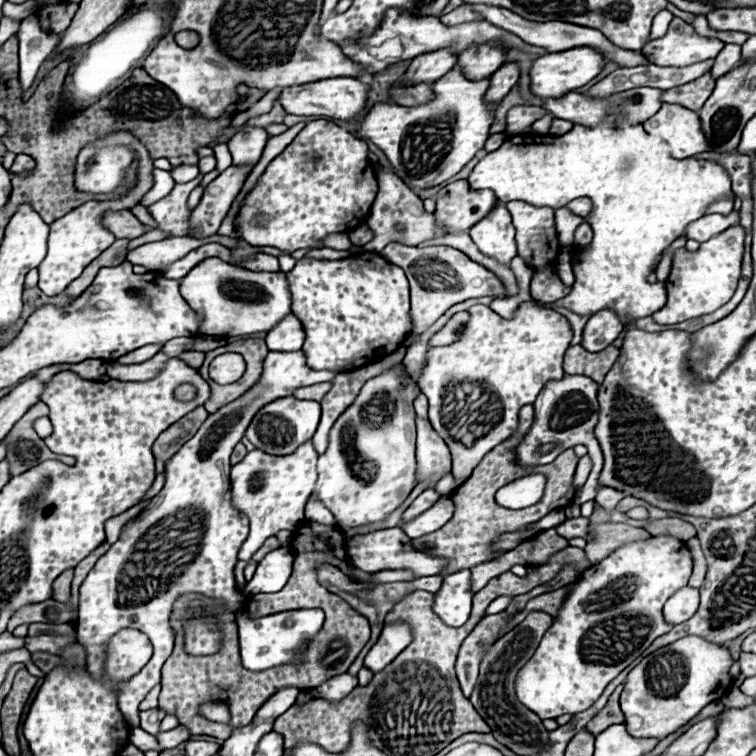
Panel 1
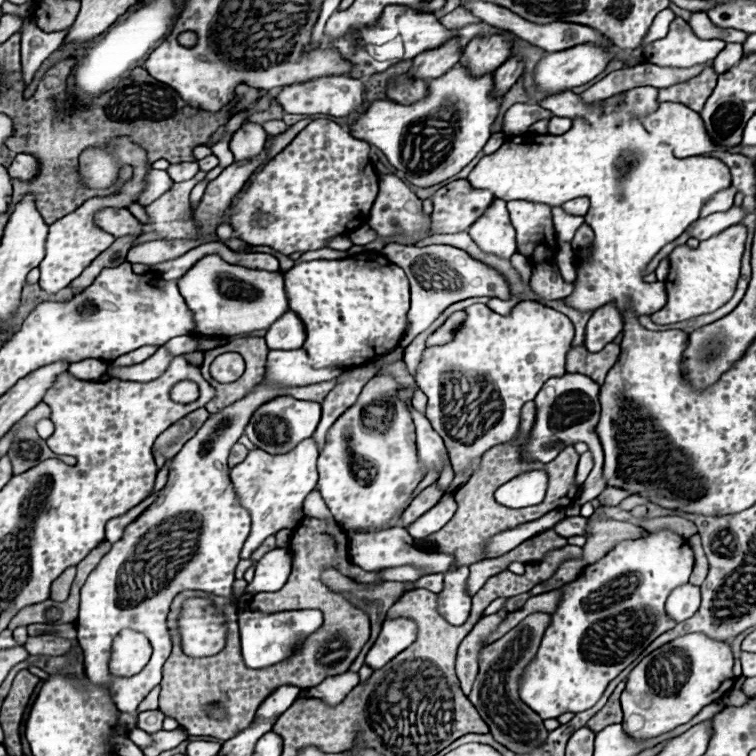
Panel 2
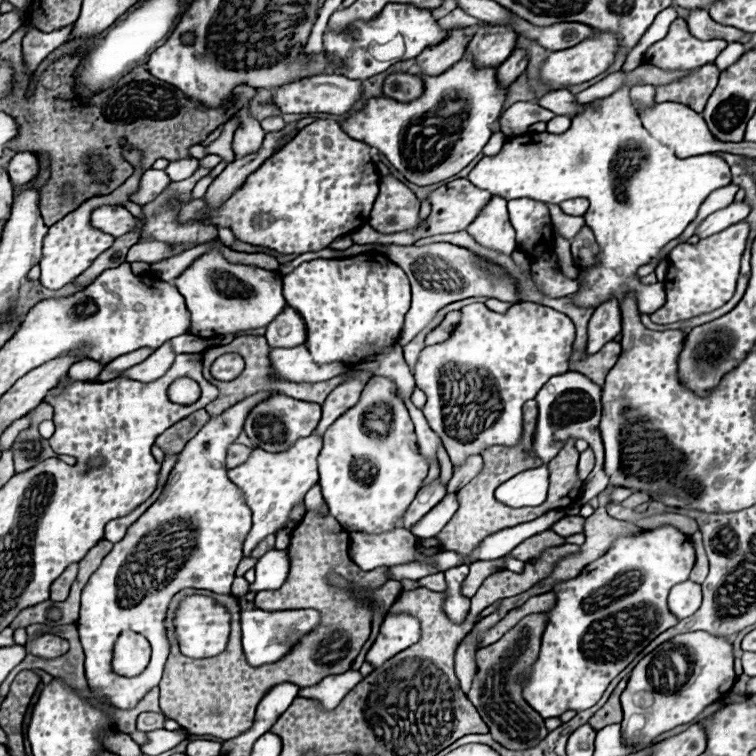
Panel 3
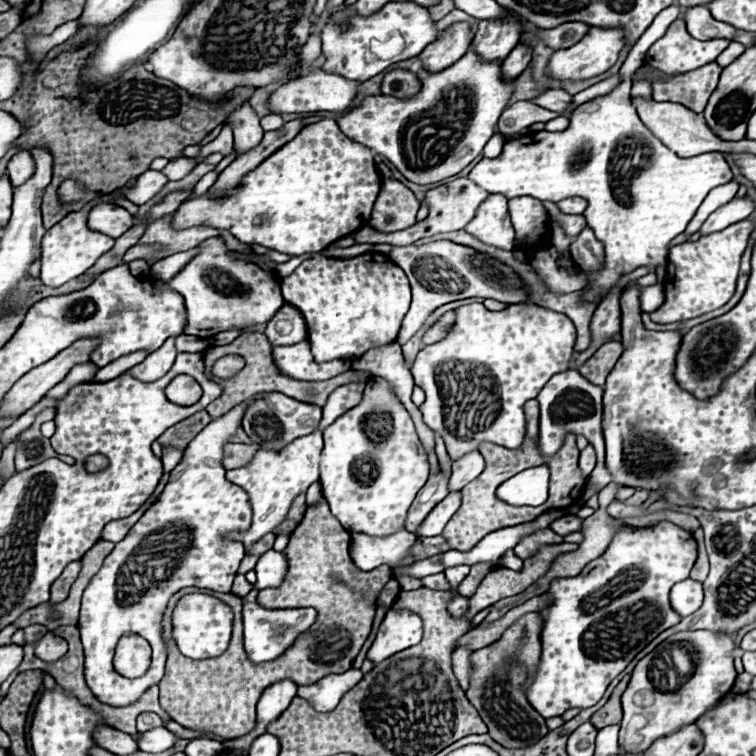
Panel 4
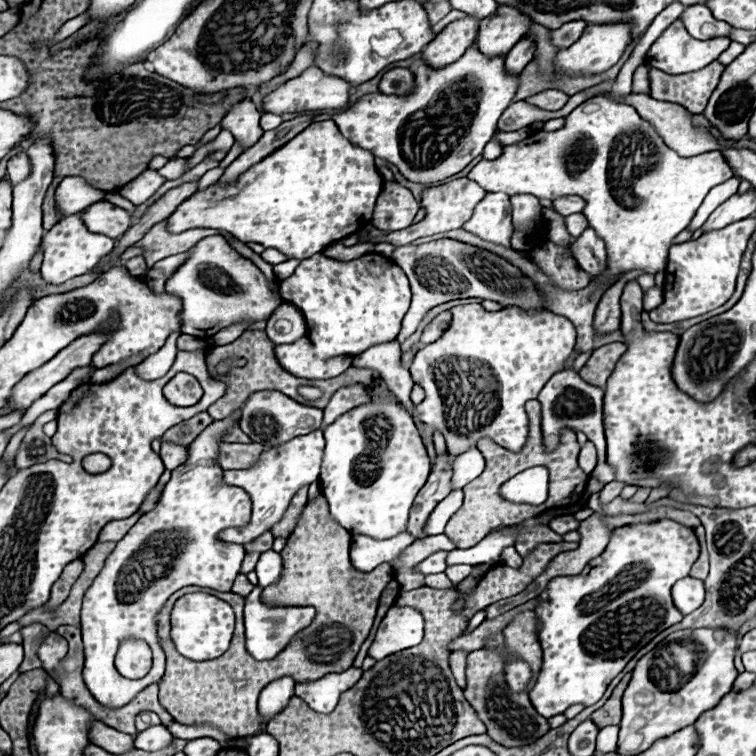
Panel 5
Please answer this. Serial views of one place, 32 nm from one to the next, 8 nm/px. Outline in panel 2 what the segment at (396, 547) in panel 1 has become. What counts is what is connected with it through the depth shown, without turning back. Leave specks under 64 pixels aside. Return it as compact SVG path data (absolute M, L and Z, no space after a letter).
M394 526L390 530L382 530L382 532L368 532L368 534L352 534L350 542L348 542L348 554L350 558L354 556L354 564L360 566L362 570L370 572L370 568L394 568L394 566L404 566L404 564L414 564L418 568L422 568L426 574L438 574L438 572L446 572L450 570L450 566L456 562L454 556L448 554L426 554L420 552L414 546L414 538L408 534L406 528L402 526Z

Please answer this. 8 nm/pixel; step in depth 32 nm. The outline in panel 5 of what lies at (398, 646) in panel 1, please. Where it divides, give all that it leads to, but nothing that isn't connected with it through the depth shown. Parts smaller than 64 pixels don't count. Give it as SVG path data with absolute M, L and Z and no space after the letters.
M392 606L368 650L368 656L382 660L400 650L418 646L424 636L424 618L416 608L410 606Z

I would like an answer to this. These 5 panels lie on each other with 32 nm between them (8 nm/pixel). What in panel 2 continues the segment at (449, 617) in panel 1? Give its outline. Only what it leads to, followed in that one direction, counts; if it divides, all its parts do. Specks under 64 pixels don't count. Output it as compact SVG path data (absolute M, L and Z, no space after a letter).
M466 566L448 570L444 574L444 590L440 592L438 610L450 624L456 624L456 626L464 624L464 620L470 614L470 596L464 592L466 578L468 578Z

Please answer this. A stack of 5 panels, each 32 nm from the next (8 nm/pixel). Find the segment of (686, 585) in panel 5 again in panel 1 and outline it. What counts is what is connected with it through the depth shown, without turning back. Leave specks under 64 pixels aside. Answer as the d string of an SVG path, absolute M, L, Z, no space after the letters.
M684 586L676 590L664 604L664 618L670 624L682 624L694 616L694 612L698 610L698 604L700 604L698 588Z

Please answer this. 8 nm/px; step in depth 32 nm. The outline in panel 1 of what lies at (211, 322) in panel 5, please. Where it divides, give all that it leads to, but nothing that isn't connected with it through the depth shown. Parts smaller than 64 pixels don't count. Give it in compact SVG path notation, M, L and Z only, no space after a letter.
M216 256L204 258L184 278L180 278L180 294L202 320L200 334L206 336L244 336L268 332L292 312L292 298L288 298L284 272L252 272L232 266Z

